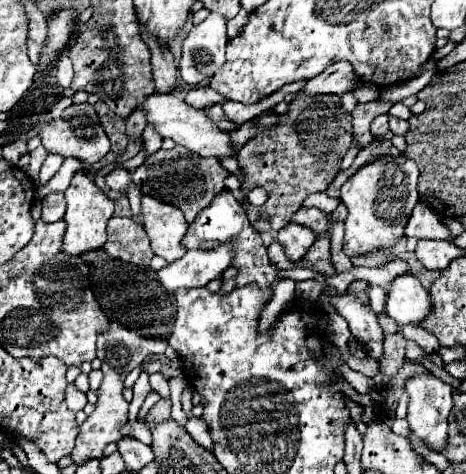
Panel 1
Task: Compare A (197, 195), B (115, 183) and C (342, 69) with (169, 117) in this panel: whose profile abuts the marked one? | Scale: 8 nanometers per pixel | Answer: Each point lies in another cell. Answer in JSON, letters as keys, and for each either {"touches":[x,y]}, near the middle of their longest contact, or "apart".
{"A":{"touches":[196,153]},"B":"apart","C":"apart"}

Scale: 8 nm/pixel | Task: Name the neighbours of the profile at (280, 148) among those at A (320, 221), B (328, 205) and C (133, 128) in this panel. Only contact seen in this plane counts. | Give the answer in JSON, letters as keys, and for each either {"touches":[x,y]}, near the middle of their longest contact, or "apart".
{"A":{"touches":[295,211]},"B":{"touches":[311,193]},"C":"apart"}

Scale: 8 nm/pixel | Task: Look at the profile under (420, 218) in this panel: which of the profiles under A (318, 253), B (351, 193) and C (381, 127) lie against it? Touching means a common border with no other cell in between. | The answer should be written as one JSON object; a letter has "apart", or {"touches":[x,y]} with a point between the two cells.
{"A":"apart","B":{"touches":[410,217]},"C":"apart"}

